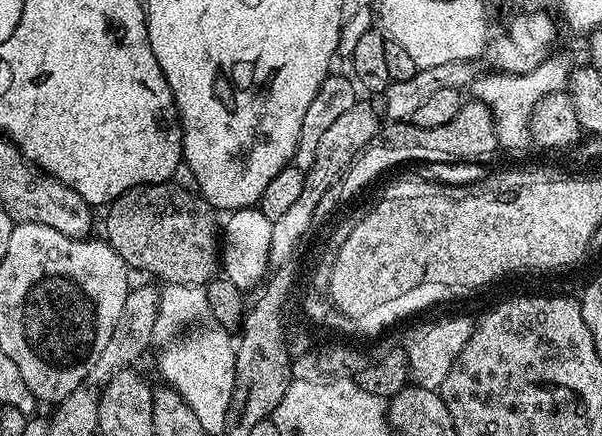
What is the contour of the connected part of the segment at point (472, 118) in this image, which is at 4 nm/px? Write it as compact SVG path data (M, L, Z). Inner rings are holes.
M477 101L463 102L460 113L448 121L448 125L436 125L436 129L417 127L412 121L387 122L378 132L378 147L394 147L394 151L406 151L406 155L418 155L415 164L432 163L480 163L499 150L496 125L489 106Z

